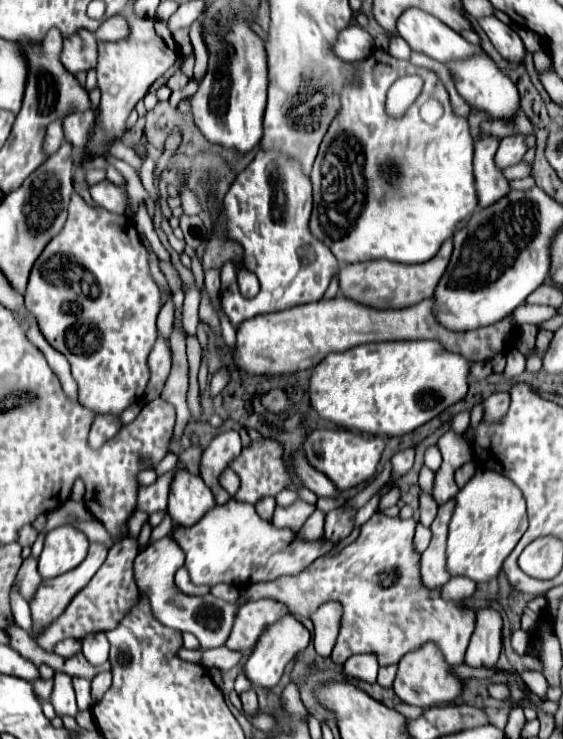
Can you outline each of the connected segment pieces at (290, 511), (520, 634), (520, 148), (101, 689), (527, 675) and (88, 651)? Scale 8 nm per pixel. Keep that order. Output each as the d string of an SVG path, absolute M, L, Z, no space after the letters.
M297 498L291 506L275 506L273 522L275 526L291 526L299 530L305 524L305 520L313 514L313 510L315 510L315 504L309 504Z
M517 630L517 632L513 632L511 644L513 644L513 648L515 648L517 654L523 654L525 648L527 648L527 644L529 644L529 640L531 640L529 632L525 632L525 630Z
M507 136L499 144L499 150L495 154L495 164L501 170L505 170L513 164L519 164L523 160L525 152L527 152L527 146L525 146L523 136Z
M101 672L91 680L91 696L95 702L99 702L103 698L103 694L109 690L111 686L111 672Z
M525 670L525 672L523 672L523 682L525 682L535 694L539 694L541 700L545 698L547 680L545 680L545 676L543 676L541 672L537 672L537 670Z
M105 632L87 634L87 638L83 638L83 656L93 666L101 666L101 664L107 662L107 658L109 658L109 642L107 642Z

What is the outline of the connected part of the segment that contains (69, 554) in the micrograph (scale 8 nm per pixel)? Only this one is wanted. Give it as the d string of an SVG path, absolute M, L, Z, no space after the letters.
M71 524L49 530L39 556L39 574L43 578L55 578L73 570L87 556L87 548L87 536Z

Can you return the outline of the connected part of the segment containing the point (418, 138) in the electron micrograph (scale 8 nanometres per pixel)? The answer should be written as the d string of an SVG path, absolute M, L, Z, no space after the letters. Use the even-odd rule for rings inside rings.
M375 50L369 58L359 62L359 76L361 86L343 88L341 112L335 116L335 122L331 122L311 170L311 234L323 242L341 264L377 258L401 264L427 262L435 256L441 244L453 236L455 226L461 220L467 220L479 206L473 182L473 136L469 124L453 114L447 90L437 74L413 66L409 60L397 60L383 50ZM409 74L419 74L425 88L403 118L391 118L385 112L385 94L397 78ZM431 98L439 100L445 110L435 124L427 124L419 116L421 104Z

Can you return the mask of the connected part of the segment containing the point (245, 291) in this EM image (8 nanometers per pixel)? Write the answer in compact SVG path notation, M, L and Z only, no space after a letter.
M239 268L237 280L239 280L239 290L241 290L241 294L245 298L251 298L251 296L255 296L259 292L259 280L247 268Z

